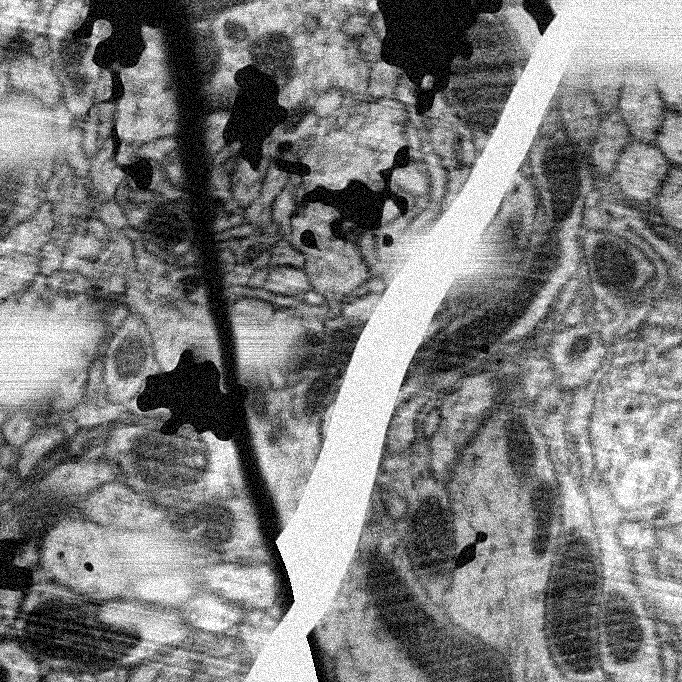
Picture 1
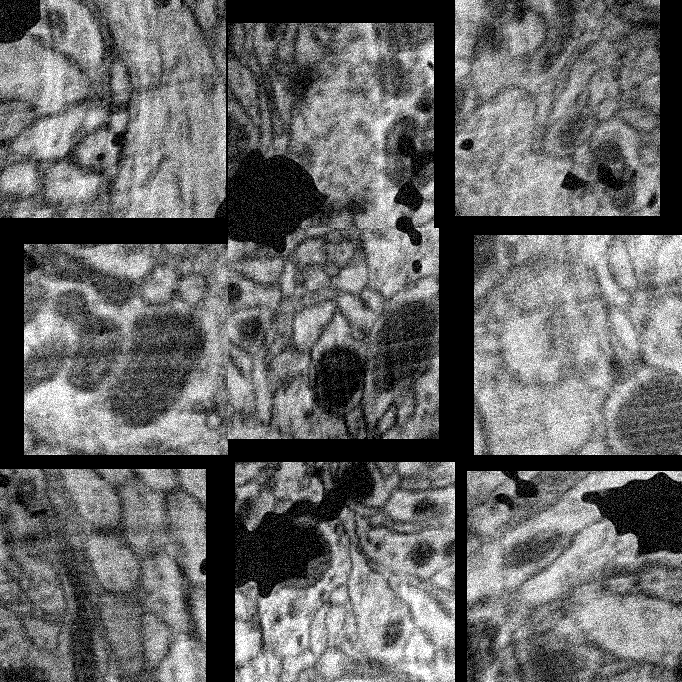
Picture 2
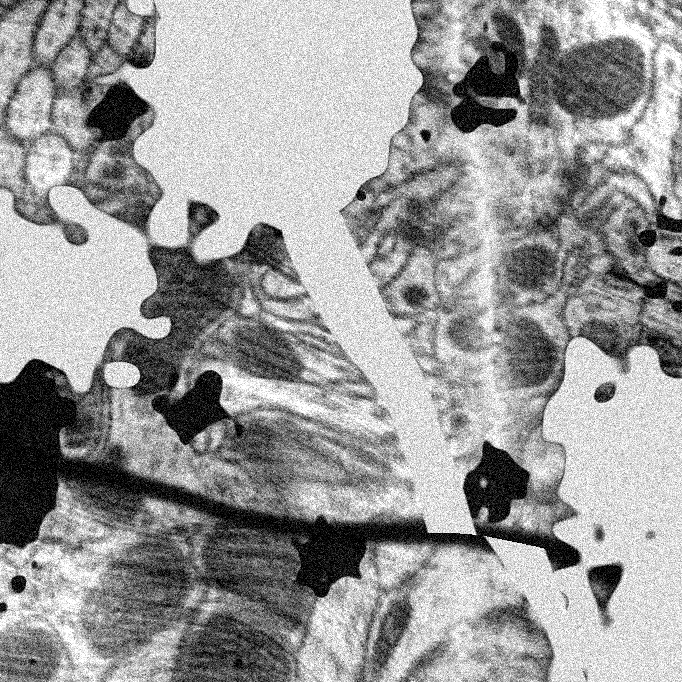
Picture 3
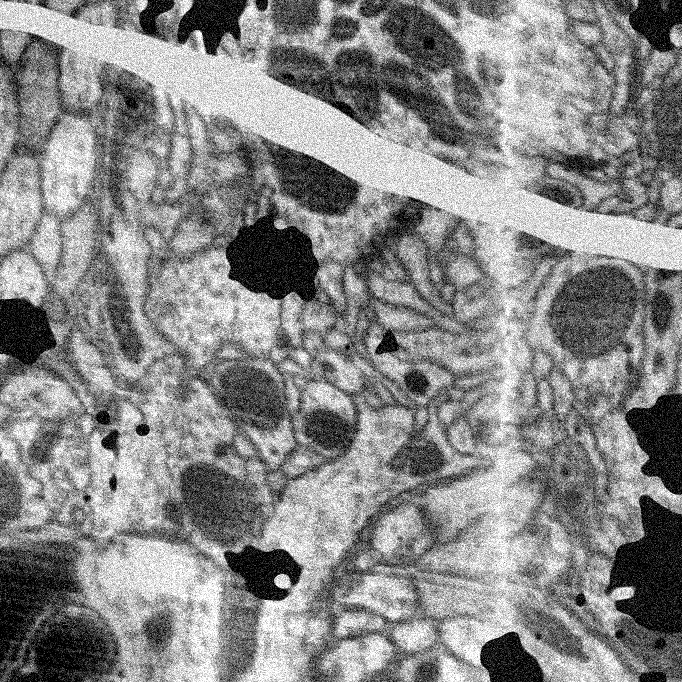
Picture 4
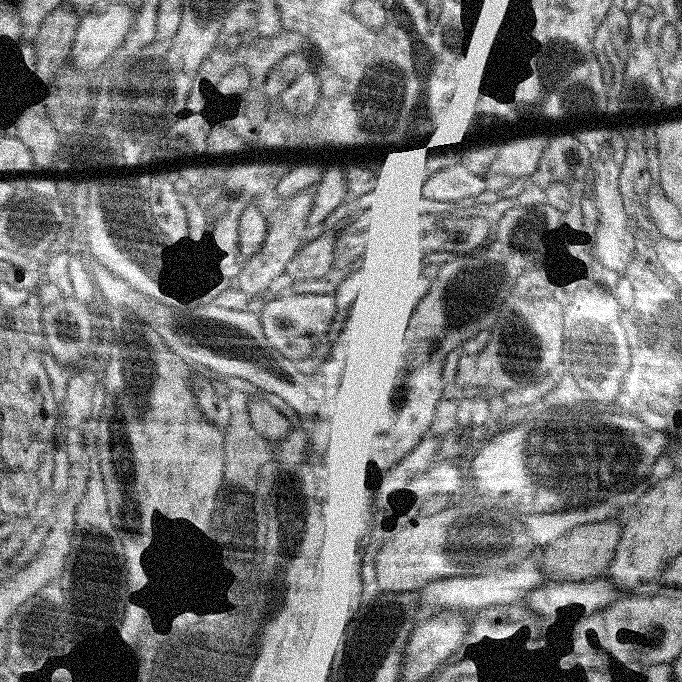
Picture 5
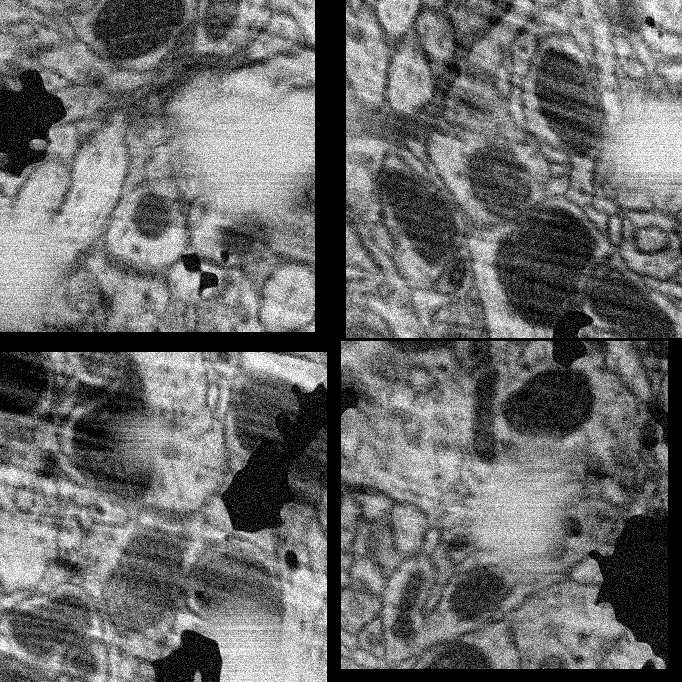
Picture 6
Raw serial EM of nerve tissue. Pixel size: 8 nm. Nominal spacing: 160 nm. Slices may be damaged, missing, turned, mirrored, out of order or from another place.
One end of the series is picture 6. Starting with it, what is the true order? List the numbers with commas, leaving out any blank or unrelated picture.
6, 3, 5, 1, 2, 4

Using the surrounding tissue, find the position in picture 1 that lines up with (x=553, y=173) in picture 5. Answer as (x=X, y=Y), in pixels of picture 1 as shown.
(x=160, y=181)

